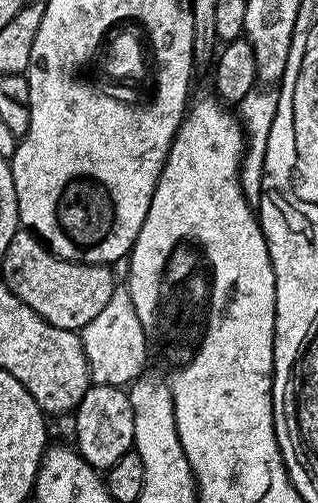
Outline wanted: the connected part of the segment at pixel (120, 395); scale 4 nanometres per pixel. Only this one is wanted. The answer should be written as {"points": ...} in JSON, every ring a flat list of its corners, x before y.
{"points":[[90,383,71,419,73,432,77,435,75,447,92,468,107,470,115,466,123,454,133,451,135,410,131,410,131,398,124,387]]}

